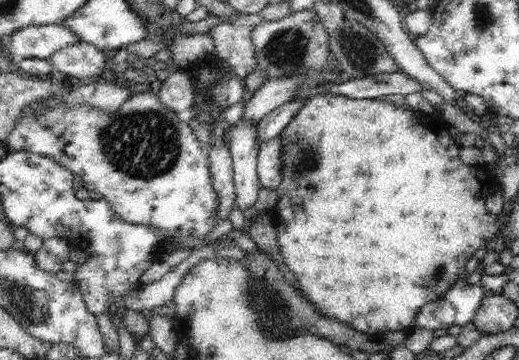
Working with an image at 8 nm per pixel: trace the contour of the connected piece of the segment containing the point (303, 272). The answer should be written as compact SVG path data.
M319 93L311 95L305 101L305 107L301 109L291 122L281 131L282 154L281 174L282 181L277 187L276 215L279 215L279 243L281 243L281 255L287 263L288 269L295 273L297 283L305 291L305 295L321 307L321 311L327 317L341 319L341 323L355 331L369 334L375 337L379 331L403 331L411 325L415 325L415 319L421 306L430 301L442 300L443 295L458 285L459 279L466 272L465 264L473 257L473 253L483 247L487 241L497 238L499 233L499 214L490 214L485 208L485 197L487 187L482 185L491 177L485 167L465 165L459 158L461 146L456 138L449 134L448 124L441 116L433 114L418 115L413 110L405 110L393 106L383 99L350 99L343 95L330 95L330 93Z

